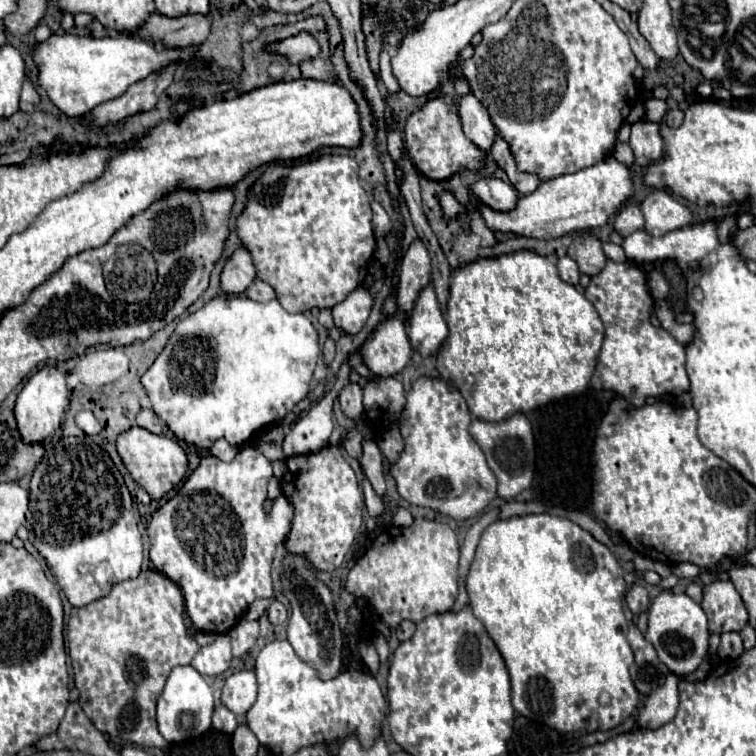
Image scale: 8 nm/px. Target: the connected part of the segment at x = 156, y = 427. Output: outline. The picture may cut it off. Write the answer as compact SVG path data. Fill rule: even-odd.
M141 408L141 410L139 410L139 414L137 414L137 424L139 424L141 428L153 432L153 434L161 434L161 432L163 432L163 424L159 422L157 414L155 414L153 410L149 410L149 408Z

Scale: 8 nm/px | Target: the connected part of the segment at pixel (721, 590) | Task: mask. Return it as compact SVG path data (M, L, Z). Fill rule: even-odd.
M715 580L709 586L705 586L701 608L707 614L709 630L715 634L731 630L739 632L749 620L743 600L729 580Z

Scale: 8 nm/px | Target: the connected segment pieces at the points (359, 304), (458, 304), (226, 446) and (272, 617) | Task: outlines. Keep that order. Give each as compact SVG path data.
M365 288L353 290L343 302L333 308L333 320L339 330L345 334L357 334L369 318L373 298Z
M531 250L503 254L499 258L477 258L451 272L451 296L447 302L449 336L437 352L439 374L453 382L463 394L471 414L497 422L515 412L531 412L547 402L579 394L587 388L597 354L605 336L603 322L593 304L559 278L557 266Z
M217 440L217 442L211 446L211 454L217 456L219 460L223 460L223 462L229 462L229 460L235 458L237 448L233 448L227 440Z
M273 600L271 606L269 606L269 610L267 610L267 616L269 616L269 622L271 622L273 626L283 624L283 622L287 622L287 608L285 608L281 602Z

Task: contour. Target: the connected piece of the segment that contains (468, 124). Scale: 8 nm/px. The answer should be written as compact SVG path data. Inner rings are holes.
M467 94L465 98L459 100L459 116L461 116L465 138L471 140L485 154L489 154L497 138L495 126L491 124L487 110L481 106L481 102L473 94Z

